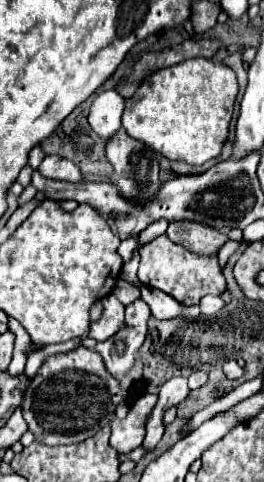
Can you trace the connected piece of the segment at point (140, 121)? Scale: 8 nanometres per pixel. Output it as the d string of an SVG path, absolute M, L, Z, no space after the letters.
M207 58L183 60L177 66L155 72L143 82L125 104L123 128L129 136L147 142L169 160L201 166L223 150L237 92L237 76L229 66Z

